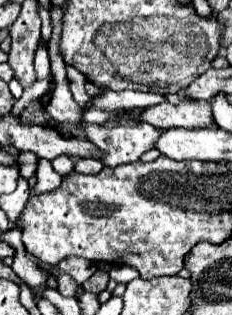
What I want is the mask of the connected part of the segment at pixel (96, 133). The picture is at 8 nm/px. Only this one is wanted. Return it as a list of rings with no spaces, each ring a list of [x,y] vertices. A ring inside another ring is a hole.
[[[81,117],[80,126],[85,130],[86,138],[105,151],[105,157],[101,161],[107,167],[139,161],[145,151],[155,149],[157,139],[161,137],[161,129],[155,129],[149,123],[139,123],[135,127],[119,125],[115,129],[105,129],[98,124],[85,123]]]

